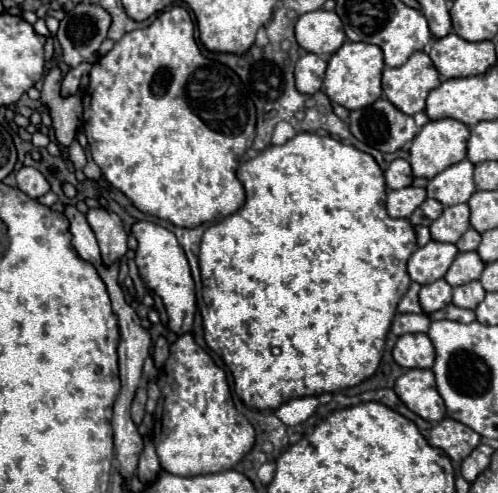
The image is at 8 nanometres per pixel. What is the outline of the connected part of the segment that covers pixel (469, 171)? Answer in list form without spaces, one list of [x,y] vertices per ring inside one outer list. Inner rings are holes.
[[[467,159],[447,167],[439,175],[435,175],[427,185],[427,197],[439,199],[443,205],[465,203],[473,193],[473,163]]]

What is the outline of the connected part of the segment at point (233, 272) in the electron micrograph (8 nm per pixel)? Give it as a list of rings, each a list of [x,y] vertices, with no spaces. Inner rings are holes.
[[[297,133],[287,143],[269,145],[257,157],[245,161],[239,167],[237,177],[247,189],[245,205],[237,213],[207,227],[203,233],[201,251],[199,251],[199,267],[203,283],[202,297],[205,301],[200,308],[200,313],[203,329],[205,329],[205,341],[231,369],[237,395],[251,409],[277,409],[289,399],[335,393],[365,381],[377,371],[381,363],[385,337],[397,313],[397,303],[405,295],[411,283],[407,275],[407,259],[417,249],[415,229],[409,223],[409,219],[391,219],[385,211],[387,187],[385,187],[385,177],[381,167],[369,153],[363,153],[351,145],[343,145],[341,141],[335,141],[329,135]],[[273,347],[277,347],[281,353],[273,355]]]

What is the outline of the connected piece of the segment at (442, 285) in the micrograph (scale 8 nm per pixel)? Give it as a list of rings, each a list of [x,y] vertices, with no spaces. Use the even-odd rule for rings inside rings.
[[[437,279],[433,283],[427,283],[419,291],[419,303],[427,315],[447,307],[451,303],[453,287],[445,279]]]

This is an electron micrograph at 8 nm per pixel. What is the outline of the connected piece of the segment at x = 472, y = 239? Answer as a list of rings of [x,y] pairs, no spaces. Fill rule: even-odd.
[[[469,229],[463,233],[463,237],[455,243],[459,247],[459,251],[475,251],[481,243],[481,235],[475,229]]]

